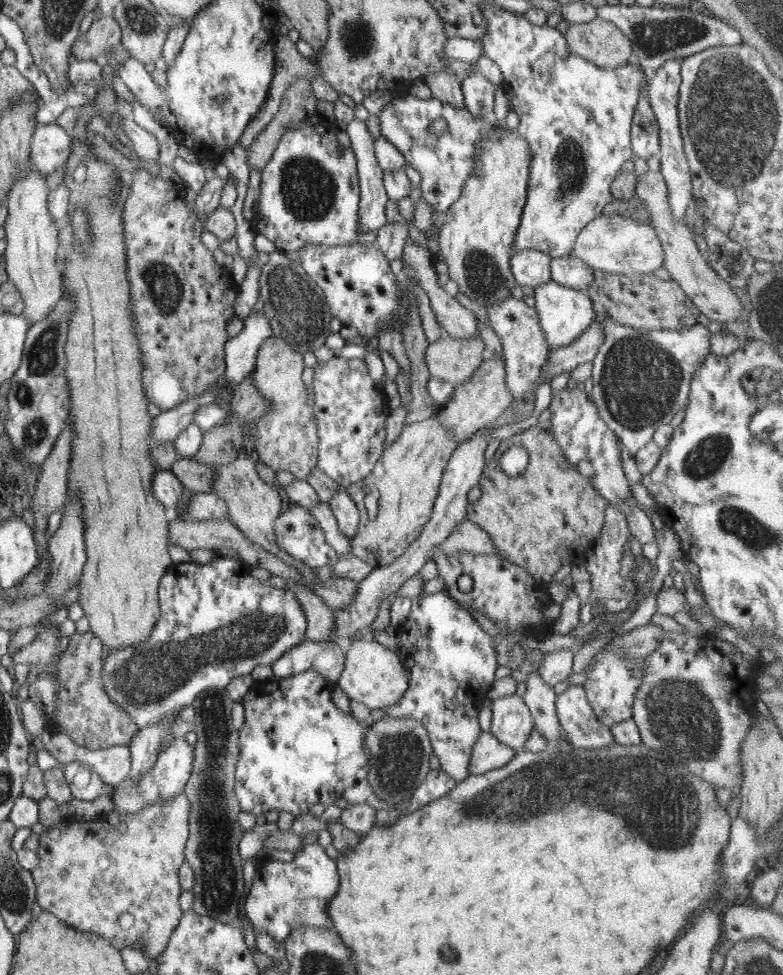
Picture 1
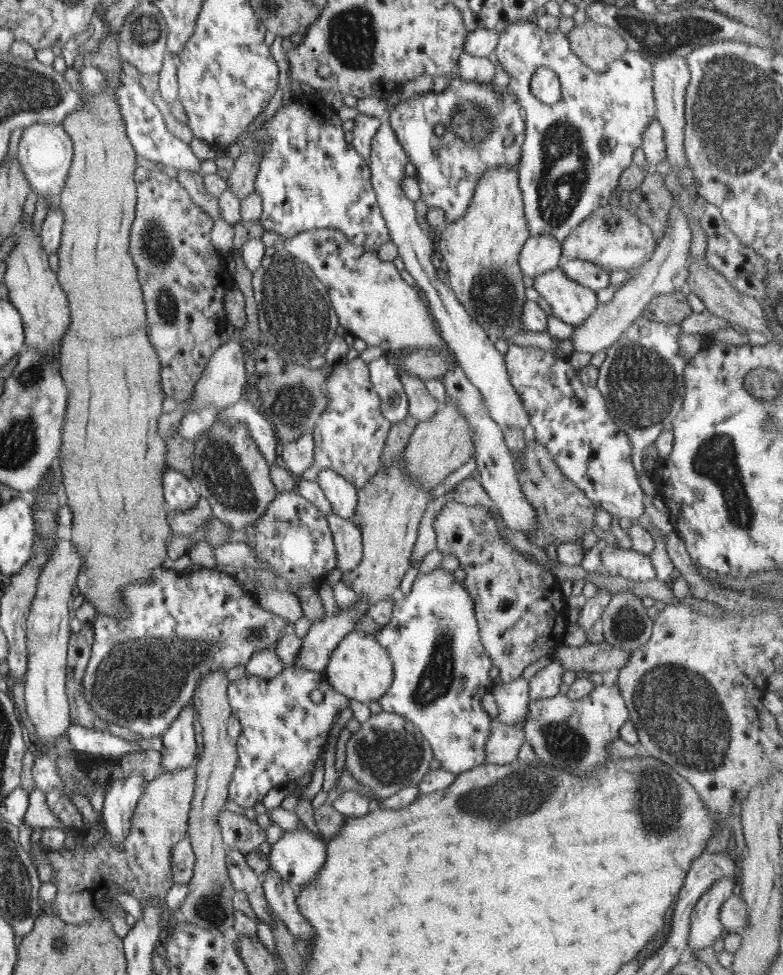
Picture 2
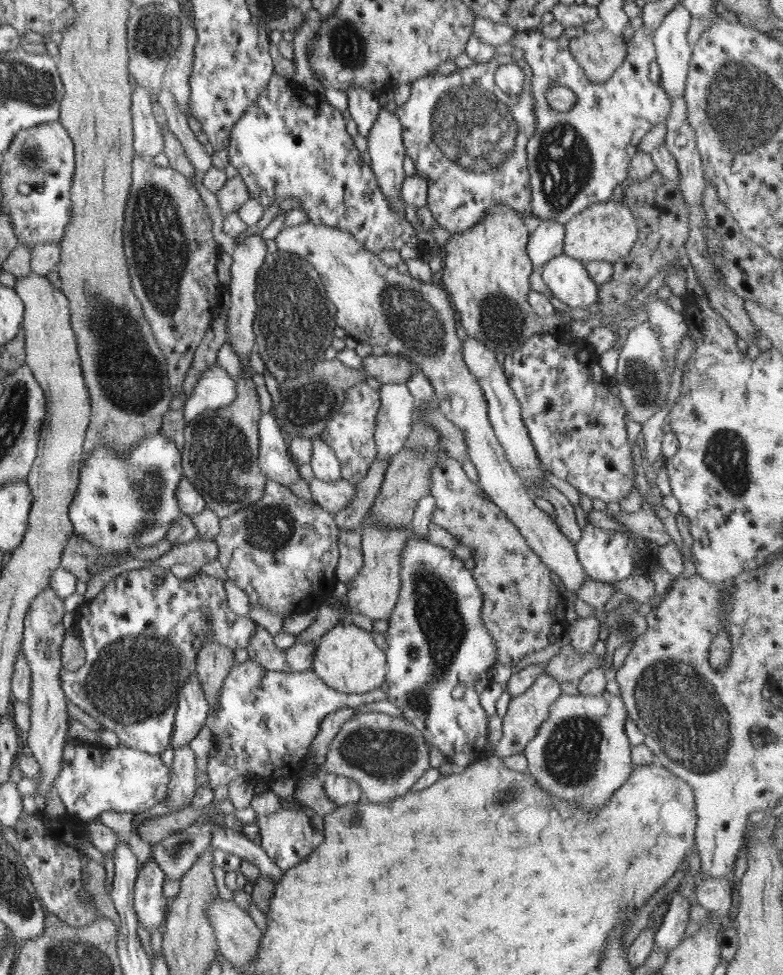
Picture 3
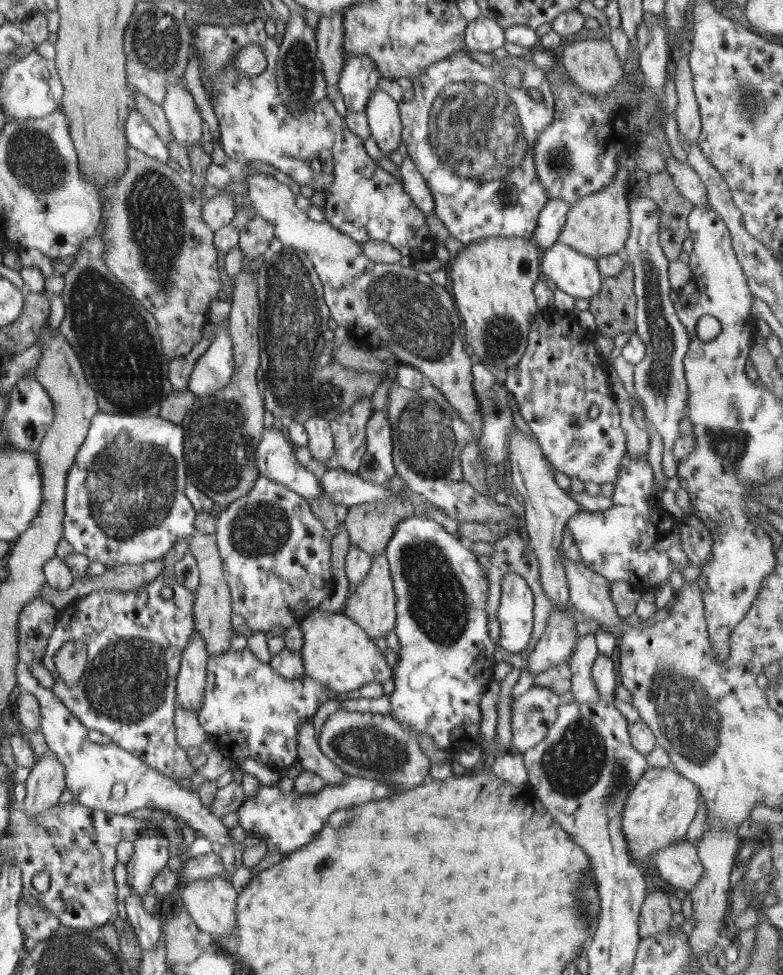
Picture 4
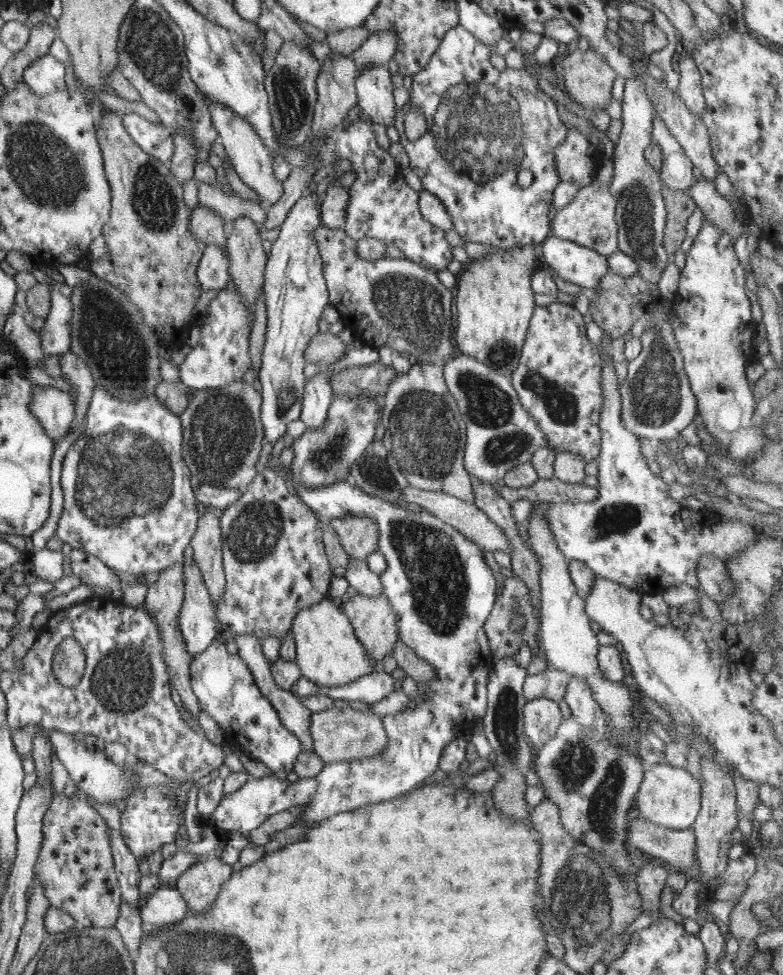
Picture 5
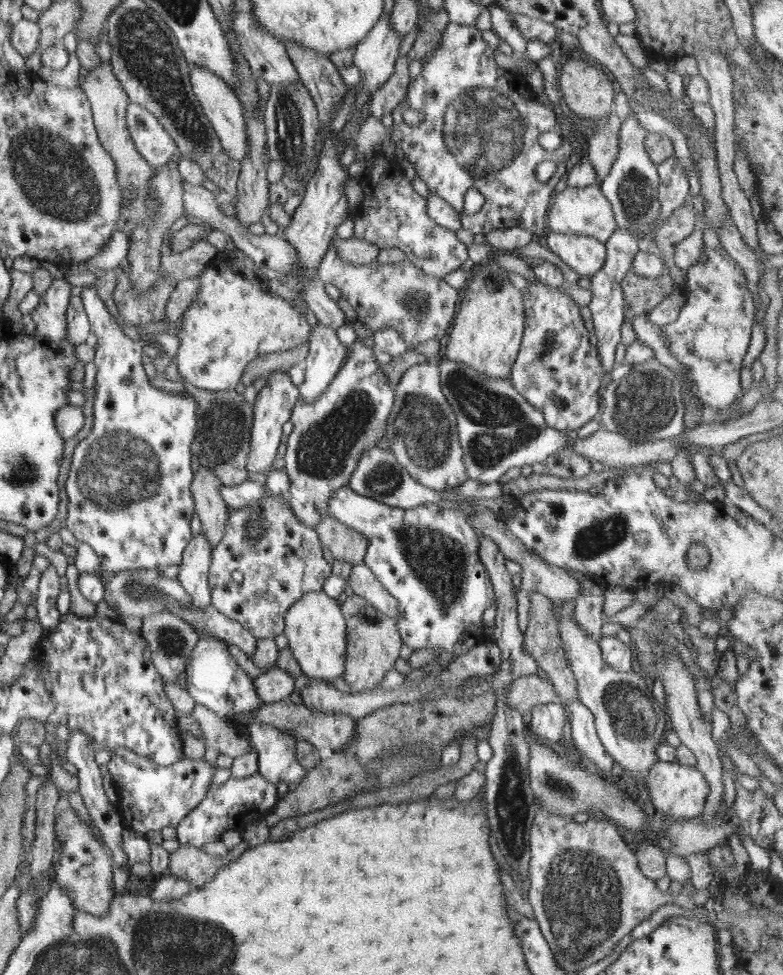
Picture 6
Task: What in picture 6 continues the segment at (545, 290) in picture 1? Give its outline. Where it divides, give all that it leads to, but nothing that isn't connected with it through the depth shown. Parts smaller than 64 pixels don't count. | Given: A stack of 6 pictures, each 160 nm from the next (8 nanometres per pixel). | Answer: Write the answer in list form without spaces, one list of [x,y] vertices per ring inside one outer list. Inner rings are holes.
[[[547,231],[550,250],[580,276],[592,276],[601,270],[607,257],[607,248],[597,238]]]

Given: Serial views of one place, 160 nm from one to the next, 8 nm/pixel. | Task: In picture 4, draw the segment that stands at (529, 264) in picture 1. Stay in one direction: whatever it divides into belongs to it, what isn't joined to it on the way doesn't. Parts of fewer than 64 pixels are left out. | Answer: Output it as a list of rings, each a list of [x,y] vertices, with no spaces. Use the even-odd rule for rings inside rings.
[[[562,199],[548,200],[540,211],[538,226],[533,236],[533,242],[540,248],[540,254],[558,241],[569,207],[569,204]]]

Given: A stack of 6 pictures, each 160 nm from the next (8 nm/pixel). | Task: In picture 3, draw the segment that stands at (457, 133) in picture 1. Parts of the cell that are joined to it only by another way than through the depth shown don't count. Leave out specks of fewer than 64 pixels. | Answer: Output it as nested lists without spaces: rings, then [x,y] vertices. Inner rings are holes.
[[[520,49],[513,51],[510,55],[515,59],[515,61],[510,64],[508,64],[508,60],[504,58],[504,55],[496,54],[487,63],[473,64],[459,69],[456,68],[449,74],[432,72],[422,78],[418,78],[418,80],[410,84],[410,98],[402,105],[398,105],[394,112],[398,115],[402,125],[402,140],[405,152],[415,162],[417,174],[426,179],[428,187],[427,205],[432,211],[436,222],[440,224],[442,228],[446,228],[448,232],[462,232],[463,230],[472,228],[487,215],[487,212],[489,212],[493,206],[501,204],[501,202],[506,202],[508,206],[511,206],[531,227],[534,224],[535,214],[530,204],[531,180],[527,167],[526,150],[530,137],[534,134],[536,122],[535,98],[532,92],[533,74],[530,65],[526,64],[523,58],[524,54]]]

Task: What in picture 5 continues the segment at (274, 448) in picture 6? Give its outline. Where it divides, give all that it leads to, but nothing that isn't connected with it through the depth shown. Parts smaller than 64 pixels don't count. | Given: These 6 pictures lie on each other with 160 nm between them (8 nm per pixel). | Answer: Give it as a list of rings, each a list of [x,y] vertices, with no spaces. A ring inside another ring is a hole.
[[[316,191],[303,196],[287,214],[280,225],[281,231],[275,242],[268,245],[268,258],[264,269],[263,293],[267,308],[267,327],[259,372],[262,410],[260,421],[264,426],[266,440],[273,445],[286,434],[290,422],[301,419],[302,402],[307,378],[304,375],[304,353],[312,338],[319,331],[318,321],[322,311],[329,305],[329,290],[323,275],[321,254],[313,232],[323,225],[320,220],[320,200]]]

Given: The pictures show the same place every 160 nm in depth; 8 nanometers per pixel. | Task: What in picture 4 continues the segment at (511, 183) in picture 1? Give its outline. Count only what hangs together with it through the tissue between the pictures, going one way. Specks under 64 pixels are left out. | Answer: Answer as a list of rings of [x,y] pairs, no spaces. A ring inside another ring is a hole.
[[[488,237],[466,245],[454,259],[454,263],[447,264],[450,267],[455,307],[464,322],[464,342],[470,344],[474,355],[480,358],[483,365],[492,364],[501,373],[505,373],[522,359],[528,345],[530,327],[539,310],[533,286],[543,278],[540,248],[533,240],[518,237]]]

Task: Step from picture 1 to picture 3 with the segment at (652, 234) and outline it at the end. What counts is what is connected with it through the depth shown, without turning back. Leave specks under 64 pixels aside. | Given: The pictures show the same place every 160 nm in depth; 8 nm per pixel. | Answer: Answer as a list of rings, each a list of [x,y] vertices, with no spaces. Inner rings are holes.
[[[610,198],[606,202],[588,206],[565,224],[563,253],[583,263],[606,261],[614,264],[630,252],[637,241],[638,233],[639,227],[630,208]]]

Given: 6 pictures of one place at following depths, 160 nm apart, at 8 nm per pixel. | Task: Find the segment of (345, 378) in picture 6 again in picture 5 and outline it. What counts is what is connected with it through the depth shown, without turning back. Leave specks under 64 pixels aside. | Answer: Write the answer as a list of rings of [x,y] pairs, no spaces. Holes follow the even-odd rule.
[[[333,396],[328,418],[324,420],[322,428],[307,428],[305,433],[292,443],[294,456],[289,469],[294,481],[312,489],[347,479],[357,458],[374,441],[376,425],[382,412],[382,406],[373,396],[358,396],[353,400],[343,396]]]

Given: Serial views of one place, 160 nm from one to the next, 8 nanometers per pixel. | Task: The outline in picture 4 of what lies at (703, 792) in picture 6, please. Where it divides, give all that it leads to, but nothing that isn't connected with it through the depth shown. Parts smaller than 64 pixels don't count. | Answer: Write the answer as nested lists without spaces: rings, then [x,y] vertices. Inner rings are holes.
[[[651,767],[630,791],[622,816],[622,834],[626,838],[628,856],[636,866],[649,859],[655,860],[660,850],[684,840],[696,815],[699,786],[683,777],[673,767]]]

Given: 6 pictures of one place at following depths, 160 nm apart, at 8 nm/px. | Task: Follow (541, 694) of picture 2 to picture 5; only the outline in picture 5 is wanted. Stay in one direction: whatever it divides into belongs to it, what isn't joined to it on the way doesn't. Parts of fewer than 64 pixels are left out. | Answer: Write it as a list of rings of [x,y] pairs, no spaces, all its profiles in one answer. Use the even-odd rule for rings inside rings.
[[[548,698],[528,700],[523,708],[524,734],[533,747],[554,738],[563,721],[558,703]]]

